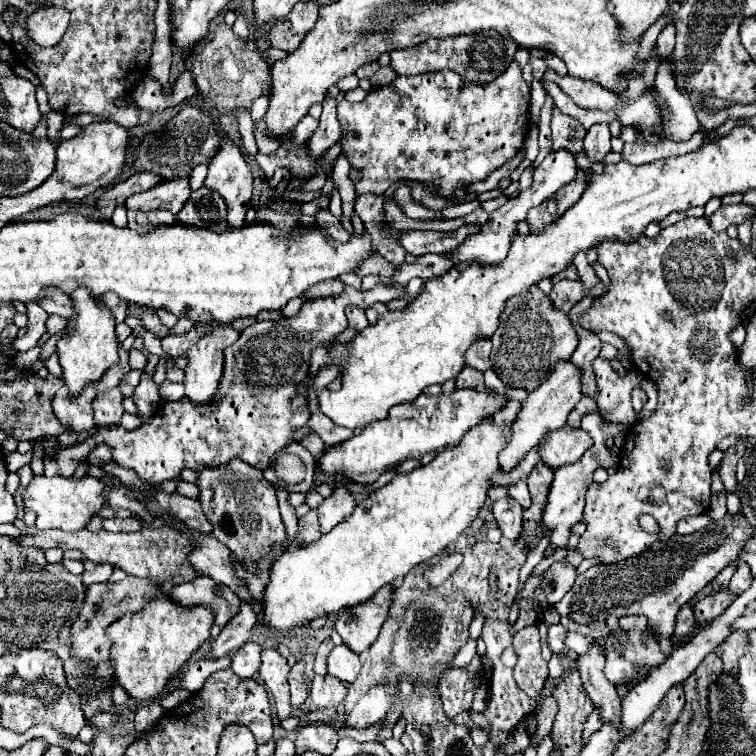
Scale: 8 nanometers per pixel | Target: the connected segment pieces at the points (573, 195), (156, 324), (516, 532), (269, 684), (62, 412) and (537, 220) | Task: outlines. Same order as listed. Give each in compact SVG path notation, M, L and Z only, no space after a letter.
M578 168L578 178L572 180L570 184L562 186L552 198L558 200L558 214L562 214L566 208L570 208L574 202L580 200L582 192L584 192L584 186L586 186L586 172L582 168Z
M146 310L146 312L142 314L142 322L144 322L144 328L146 328L148 332L156 334L158 338L162 338L162 336L168 334L168 328L158 320L156 312L152 312L152 310Z
M504 496L492 504L492 514L502 530L502 536L508 540L518 540L522 532L522 506L514 498Z
M272 648L262 652L262 664L260 664L258 676L260 676L262 684L268 688L268 692L274 698L278 720L284 720L284 718L290 716L288 672L290 672L290 666L286 664L286 658L284 656L280 656Z
M62 386L52 400L52 408L58 420L72 428L72 432L86 432L94 428L92 418L94 398L96 398L94 388L86 388L86 392L80 392L78 396L74 396L74 400L70 400L70 392L66 392L66 386Z
M538 206L538 208L532 208L530 210L530 216L528 216L528 224L530 224L530 232L540 232L546 224L550 224L554 220L554 216L546 214L546 206Z

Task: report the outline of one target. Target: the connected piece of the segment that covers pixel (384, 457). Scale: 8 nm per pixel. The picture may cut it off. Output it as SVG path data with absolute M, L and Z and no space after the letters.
M454 390L450 396L424 396L420 394L416 402L400 404L390 408L388 418L366 426L356 436L346 442L328 448L320 456L320 468L326 474L342 472L344 476L360 482L374 484L386 470L394 470L400 462L408 458L422 458L428 452L440 452L446 446L454 446L462 436L478 424L478 420L492 416L502 410L506 398L500 394L484 394L476 390Z

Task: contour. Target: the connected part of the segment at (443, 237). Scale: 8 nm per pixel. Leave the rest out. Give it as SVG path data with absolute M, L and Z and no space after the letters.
M464 224L454 232L430 232L430 230L408 230L402 232L402 248L408 254L414 256L424 256L428 252L434 254L442 254L442 252L450 252L450 248L458 248L458 244L462 244L462 240L470 234L474 234L478 228Z

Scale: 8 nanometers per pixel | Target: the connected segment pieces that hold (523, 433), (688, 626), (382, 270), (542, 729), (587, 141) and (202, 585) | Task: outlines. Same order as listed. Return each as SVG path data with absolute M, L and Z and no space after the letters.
M564 360L558 362L552 376L542 386L538 386L534 392L530 392L526 400L522 400L520 412L512 424L510 442L506 444L506 448L502 448L500 458L498 458L502 472L512 472L524 460L524 456L534 446L540 444L540 440L544 438L546 432L556 430L562 424L566 424L566 418L572 412L572 408L576 406L576 402L580 400L580 396L582 396L582 392L580 392L580 370L572 362L564 362Z
M684 604L684 606L680 608L680 612L678 612L678 616L676 616L676 630L674 630L674 634L680 636L680 634L692 632L694 622L696 622L696 618L694 618L692 606L690 606L690 604Z
M374 254L374 256L370 256L370 258L362 260L362 262L358 262L358 266L356 266L354 272L356 272L358 276L366 276L366 274L392 274L394 268L396 268L396 266L388 264L382 256Z
M546 698L536 711L538 726L536 732L531 736L533 743L539 746L543 739L551 733L557 712L558 706L554 698Z
M594 124L584 138L584 152L588 154L590 162L602 162L604 156L610 152L610 130L608 124Z
M198 576L188 584L180 584L170 592L172 600L176 600L182 606L192 604L208 604L216 610L216 616L212 625L212 638L220 634L220 630L238 614L238 596L230 592L230 588L214 582L210 576Z

